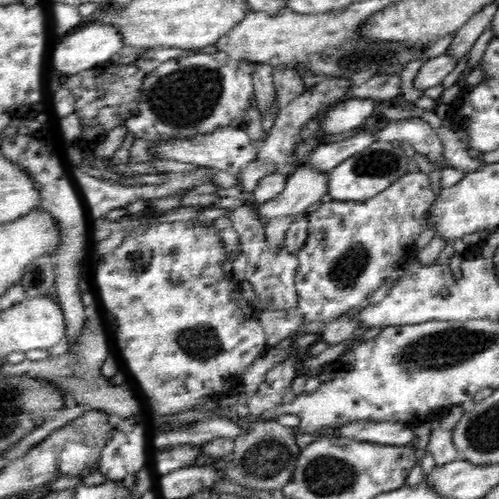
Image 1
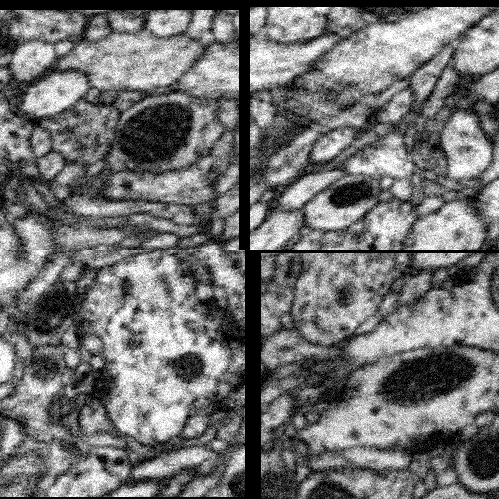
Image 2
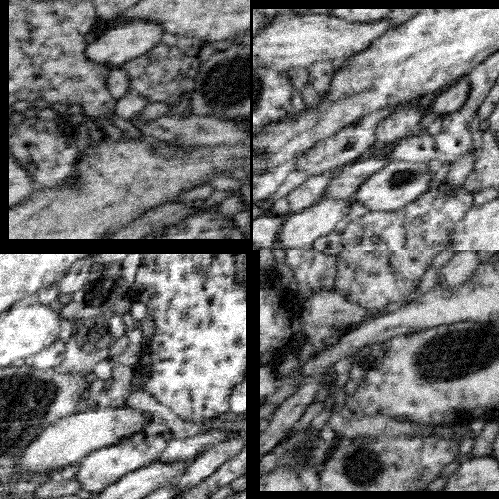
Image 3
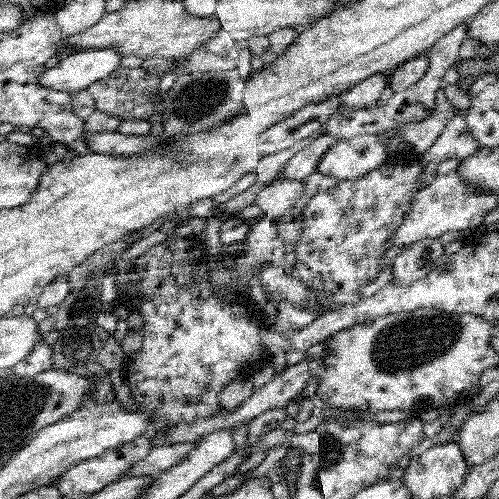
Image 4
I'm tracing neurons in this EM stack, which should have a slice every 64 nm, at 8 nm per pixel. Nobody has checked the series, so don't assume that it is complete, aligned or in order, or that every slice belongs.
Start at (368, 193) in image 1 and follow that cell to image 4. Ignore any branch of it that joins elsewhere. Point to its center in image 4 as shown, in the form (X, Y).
(359, 155)

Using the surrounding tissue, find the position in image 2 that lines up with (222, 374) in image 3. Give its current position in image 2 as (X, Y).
(177, 396)

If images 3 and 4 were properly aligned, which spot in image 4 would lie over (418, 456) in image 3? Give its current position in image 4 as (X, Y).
(384, 443)

